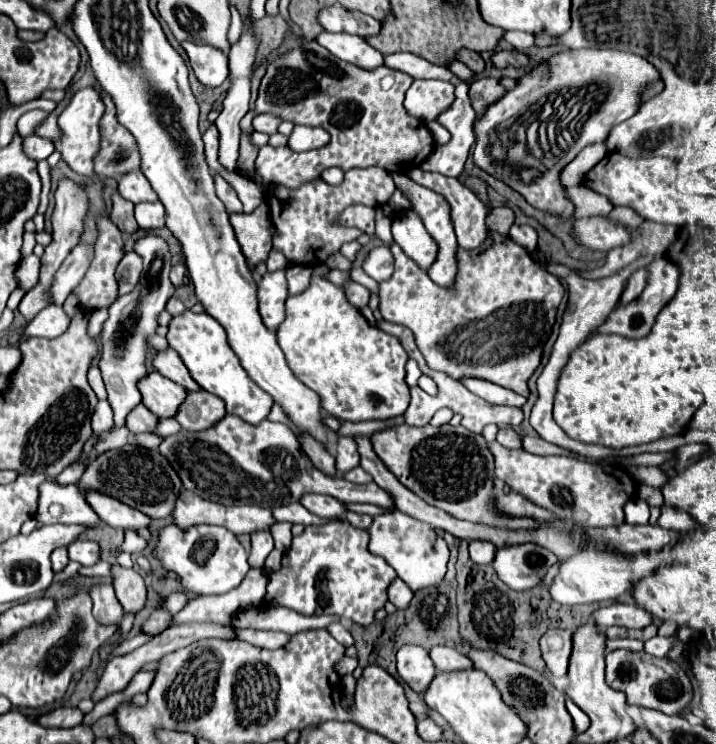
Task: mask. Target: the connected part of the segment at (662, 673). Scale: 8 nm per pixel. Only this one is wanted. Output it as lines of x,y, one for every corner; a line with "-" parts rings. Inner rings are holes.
618,649
606,653
606,683
612,689
622,691
626,695
628,705
656,709
666,715
680,715
680,711
692,699
692,685
684,669
668,657
658,659
648,655
646,651
634,653
628,649

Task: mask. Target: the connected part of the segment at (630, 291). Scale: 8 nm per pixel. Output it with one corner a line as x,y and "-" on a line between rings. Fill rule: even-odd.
646,269
636,271
636,273
628,279
628,283
626,283
626,289
624,289
624,293
622,293
620,303
630,303
630,301
634,301
634,299
642,293
642,289
644,289
644,285
646,285
646,279
648,279
648,271
646,271

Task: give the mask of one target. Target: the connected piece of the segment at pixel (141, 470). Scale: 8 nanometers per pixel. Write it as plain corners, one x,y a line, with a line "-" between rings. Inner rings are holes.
128,443
116,451
100,455
92,465
88,465
78,487
80,491
86,491
86,489
102,491
126,503
128,507
142,511
150,519
164,519
164,517
170,517
172,503
176,503
176,495
180,493
182,483
176,471
172,471
170,463
166,463
166,459
158,451
142,449

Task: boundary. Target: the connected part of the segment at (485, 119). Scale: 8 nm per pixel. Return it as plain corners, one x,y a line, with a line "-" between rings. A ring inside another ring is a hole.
568,49
556,53
544,65
536,65
518,77
512,91
506,91
486,107
484,115
474,119
474,161
480,169
518,191
536,209
570,219
574,207
558,181
562,167
572,161
580,149
604,141
614,125
632,117
642,105
646,85
658,79
658,69
636,53
616,49
-
570,111
582,111
580,129
568,129
564,123
-
516,125
526,127
524,135
508,129

